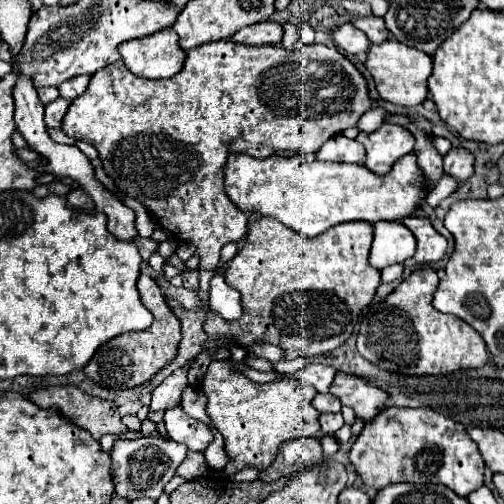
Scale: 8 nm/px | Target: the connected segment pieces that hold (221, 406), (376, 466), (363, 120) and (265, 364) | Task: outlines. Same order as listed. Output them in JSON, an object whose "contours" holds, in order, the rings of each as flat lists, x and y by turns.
{"contours":[[[226,359,210,363,200,381,200,389,208,399,206,413,212,425,224,435,228,465,222,469,222,475,226,477,236,475,248,465,268,469,276,459,280,443,296,437,316,437,320,431,320,411,312,407,316,389,304,381,290,379,258,385,238,371,232,359]],[[390,407,382,417,366,423,360,437,350,449,350,461,362,483,382,489,390,483,440,483,460,497,466,497,482,485,484,461,478,445,470,441,462,423,432,409]],[[372,107,370,111,366,111,366,113,360,117,360,121,358,121,356,127,362,132,372,133,385,123,385,118,388,115,390,115,390,113,388,113,386,109,382,109,382,107]],[[247,354,247,356,245,357,244,363,260,372,274,371,271,362,263,358,256,358,255,356,251,356,249,354]]]}

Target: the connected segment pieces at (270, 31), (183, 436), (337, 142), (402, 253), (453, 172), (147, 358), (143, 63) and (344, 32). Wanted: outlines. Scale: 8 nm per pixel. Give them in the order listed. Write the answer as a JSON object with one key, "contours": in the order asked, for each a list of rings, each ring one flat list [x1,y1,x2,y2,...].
{"contours":[[[260,21,248,27,242,27,232,41,236,43,246,43,246,45,276,45,282,41,282,25,274,23,274,21]],[[182,407,168,409,164,415,164,425,168,431,168,437,176,443,184,443,188,449,204,451,206,445,212,441,210,429,192,417,188,417]],[[344,135,332,137,326,141,320,151,316,153,318,161,344,161,344,163,364,163,366,151,362,145,354,139,348,139]],[[402,221,374,223,374,243,370,251,370,265,374,269,404,263,414,255,414,249,414,235,410,233,410,229,406,229]],[[464,147,450,149,444,157,444,173,462,185,474,173,474,157]],[[142,273,138,277,138,291,140,291,142,303,152,311,154,323,150,325,150,329,144,329,144,331,122,333,122,335,110,339,108,343,104,343,94,353,94,357,84,367,84,373,86,373,86,377,90,377,100,387,116,391,116,389,130,389,130,387,144,385,164,365,168,365,178,353,178,343,182,339,182,335,180,335,180,321,174,317,174,313,166,305,166,299,164,299,160,287,156,285,156,281,150,275]],[[170,27,142,39,124,41,118,51,126,67,146,79,174,77,186,59,186,51,180,49,178,35]],[[350,23,334,29,332,39,334,39,334,43,336,43,338,47,342,47,346,53,360,55,360,57,366,55,368,49,370,49,370,45,372,45,372,43,368,41,368,37,366,37,360,29,356,29,354,25,350,25]]]}

